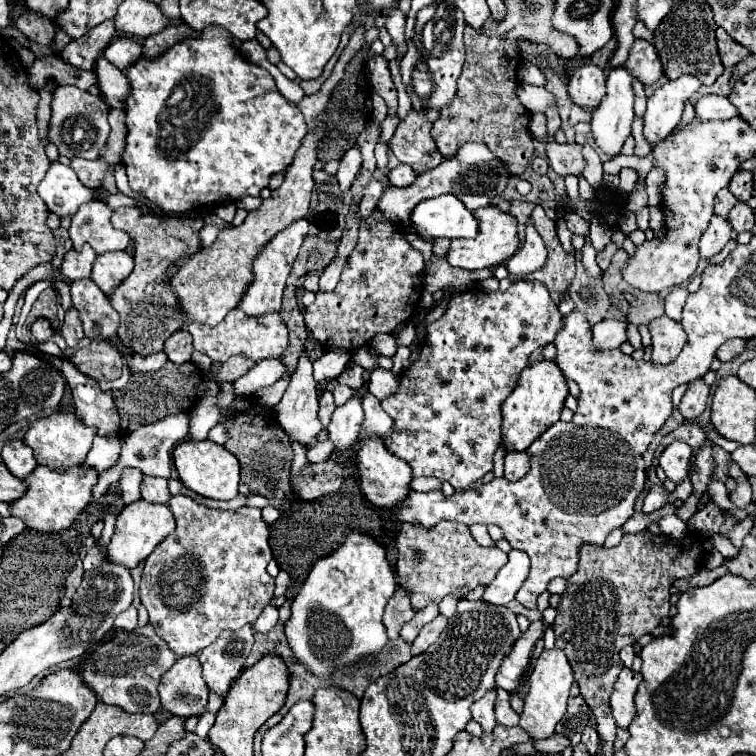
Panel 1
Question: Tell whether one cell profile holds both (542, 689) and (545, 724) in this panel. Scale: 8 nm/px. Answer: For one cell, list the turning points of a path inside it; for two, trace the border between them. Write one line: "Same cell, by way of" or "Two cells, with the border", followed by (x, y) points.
Same cell, by way of (543, 707)

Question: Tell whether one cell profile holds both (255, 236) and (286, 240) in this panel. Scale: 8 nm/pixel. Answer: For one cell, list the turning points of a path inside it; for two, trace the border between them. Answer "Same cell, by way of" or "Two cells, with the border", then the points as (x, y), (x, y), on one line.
Two cells, with the border (254, 276), (252, 264), (255, 257), (263, 250), (263, 247), (266, 247), (267, 243), (272, 241), (275, 235), (290, 227), (296, 220), (306, 218)

